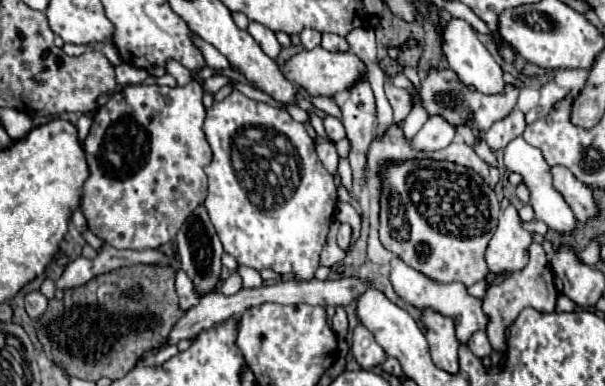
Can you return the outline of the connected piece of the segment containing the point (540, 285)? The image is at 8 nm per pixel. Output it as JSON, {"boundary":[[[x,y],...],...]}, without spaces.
{"boundary":[[[533,242],[529,246],[529,264],[513,272],[511,276],[501,276],[501,274],[487,274],[487,292],[483,296],[483,312],[489,318],[487,324],[487,336],[493,346],[493,350],[505,350],[505,328],[517,318],[517,314],[531,306],[539,312],[553,312],[555,310],[555,300],[557,300],[557,288],[551,272],[551,264],[545,256],[545,250],[541,244]]]}

